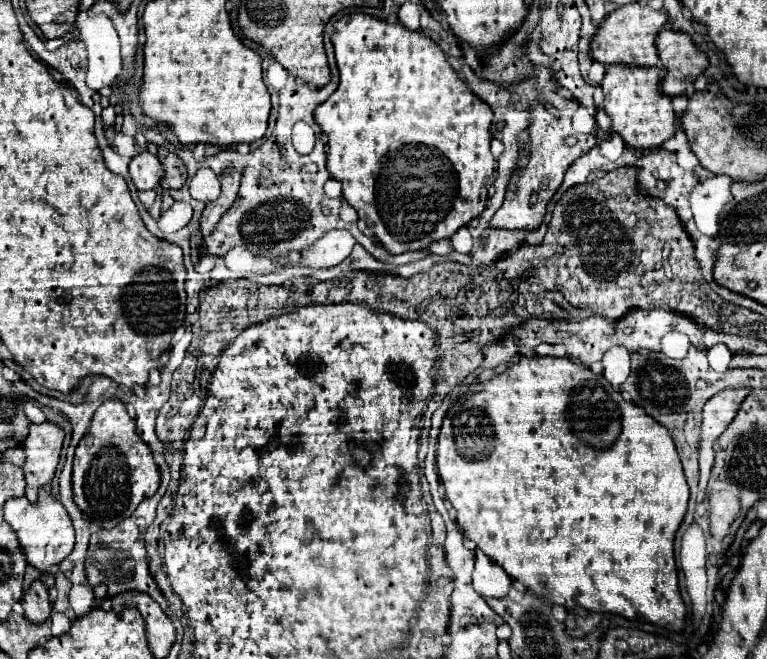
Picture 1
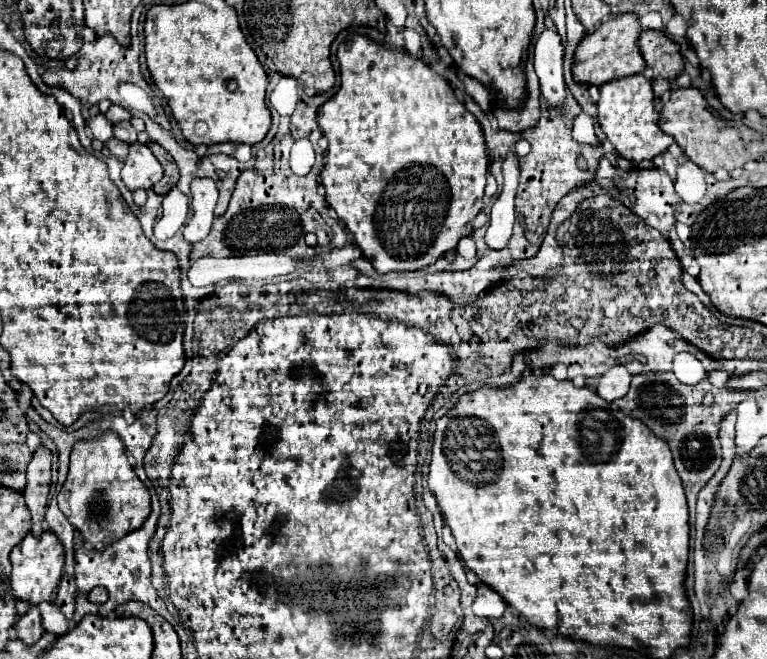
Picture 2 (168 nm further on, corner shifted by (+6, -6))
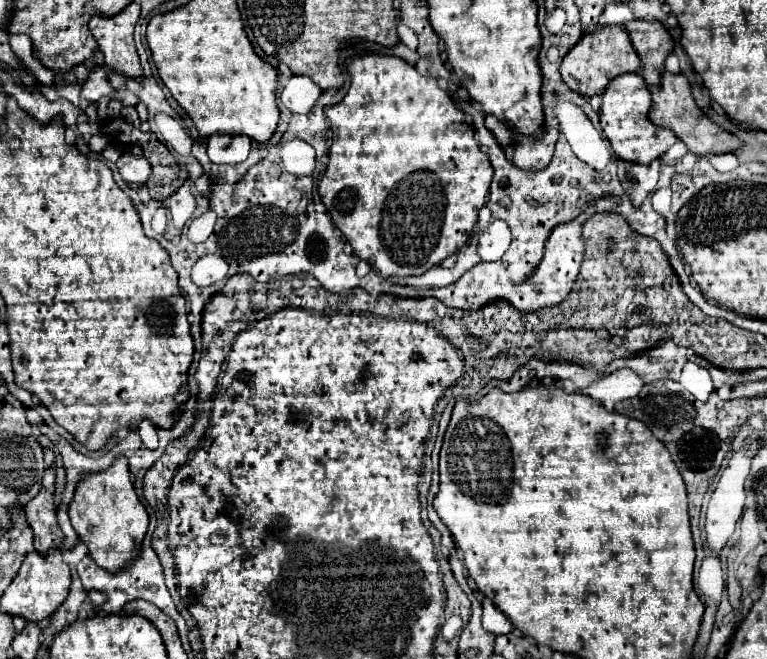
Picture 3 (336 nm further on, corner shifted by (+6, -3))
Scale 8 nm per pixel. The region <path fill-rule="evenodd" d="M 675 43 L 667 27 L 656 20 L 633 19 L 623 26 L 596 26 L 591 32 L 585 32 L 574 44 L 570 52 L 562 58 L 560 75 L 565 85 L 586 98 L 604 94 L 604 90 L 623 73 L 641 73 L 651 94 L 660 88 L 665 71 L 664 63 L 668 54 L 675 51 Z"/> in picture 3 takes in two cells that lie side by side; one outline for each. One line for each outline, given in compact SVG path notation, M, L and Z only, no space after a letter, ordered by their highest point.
M635 18L623 23L623 27L641 61L641 77L651 94L656 93L665 71L665 59L676 49L673 37L667 27L656 20Z
M620 25L596 26L591 32L585 32L562 58L561 64L559 70L565 85L586 98L604 94L608 84L618 75L642 73L641 61L632 47L629 35Z

